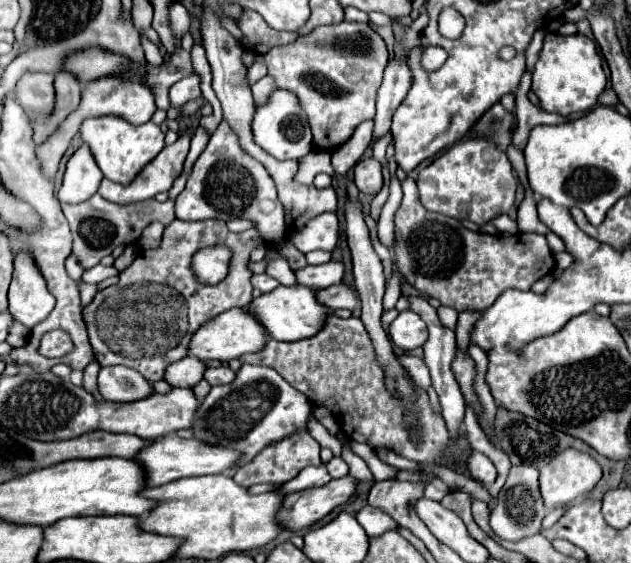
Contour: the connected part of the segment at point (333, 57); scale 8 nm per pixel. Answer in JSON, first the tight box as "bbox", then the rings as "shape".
{"bbox":[263,21,389,151],"shape":[[[341,21],[337,25],[323,25],[315,27],[311,33],[297,37],[289,45],[279,45],[273,47],[269,53],[263,55],[267,75],[275,79],[275,85],[279,89],[289,89],[297,93],[301,107],[309,115],[309,125],[313,133],[311,149],[313,151],[335,151],[339,145],[343,145],[353,129],[365,121],[373,119],[375,115],[375,93],[381,85],[383,79],[383,69],[389,61],[387,45],[381,39],[381,35],[371,29],[369,23],[351,23],[351,21]]]}

